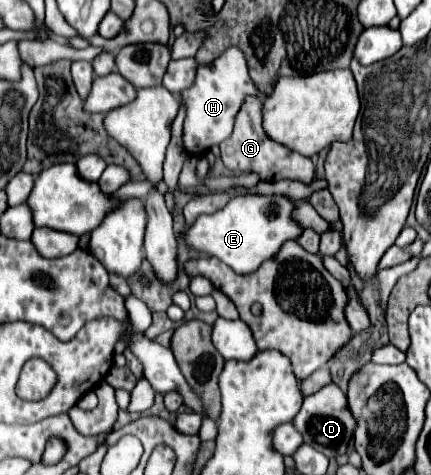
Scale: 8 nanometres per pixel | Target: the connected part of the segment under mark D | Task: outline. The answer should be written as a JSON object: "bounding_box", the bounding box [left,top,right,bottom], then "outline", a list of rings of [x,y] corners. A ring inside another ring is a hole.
{"bounding_box":[294,384,358,458],"outline":[[[328,384],[320,392],[304,396],[304,404],[294,418],[294,426],[302,432],[304,442],[316,448],[318,452],[324,452],[326,458],[344,458],[348,454],[358,422],[350,412],[346,394],[336,384]]]}

